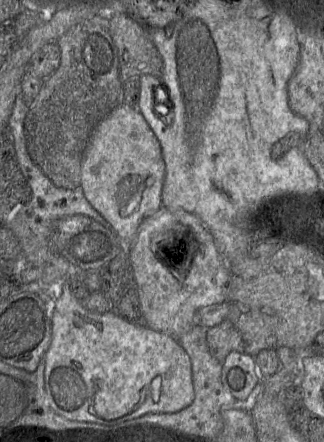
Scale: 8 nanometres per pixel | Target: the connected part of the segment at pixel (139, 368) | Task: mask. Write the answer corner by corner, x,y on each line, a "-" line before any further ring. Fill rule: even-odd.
67,280
61,282
61,294
55,302
51,319
52,337
50,345
44,354
45,371
44,383
47,402
61,416
74,421
93,422
113,426
125,421
139,418
150,413
176,413
191,405
194,399
192,382
192,367
188,354
180,346
178,339
152,330
143,322
130,322
120,316
115,310
96,313
88,310
71,292

